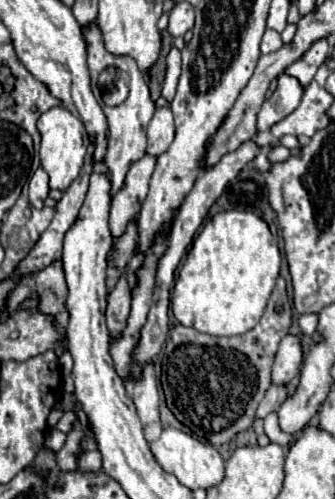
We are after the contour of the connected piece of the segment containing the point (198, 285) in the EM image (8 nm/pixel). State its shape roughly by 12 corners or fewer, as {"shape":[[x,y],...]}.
{"shape":[[218,212],[172,312],[210,336],[254,328],[280,272],[268,224]]}

